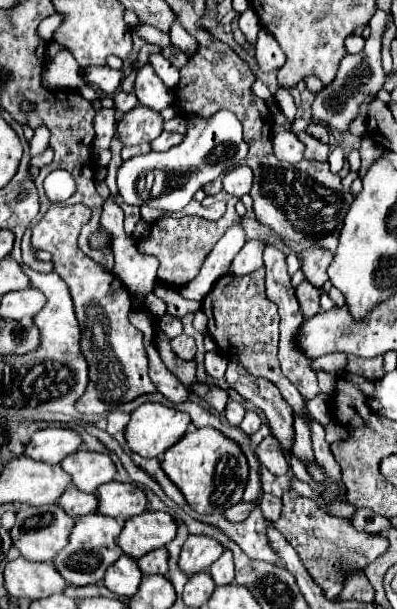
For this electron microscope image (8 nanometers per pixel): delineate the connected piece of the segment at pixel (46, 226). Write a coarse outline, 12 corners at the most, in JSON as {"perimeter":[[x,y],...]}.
{"perimeter":[[52,204],[32,246],[68,284],[90,376],[80,414],[156,392],[126,286],[78,252],[90,210]]}

